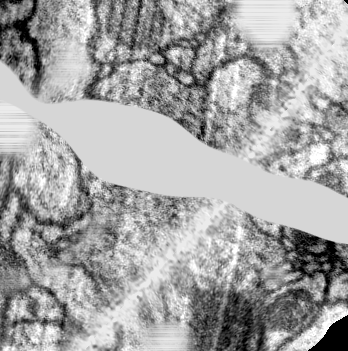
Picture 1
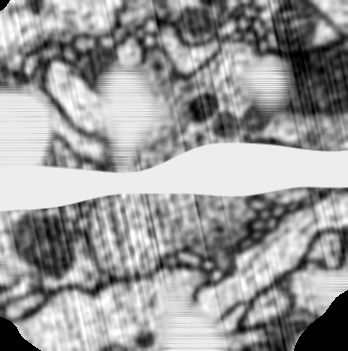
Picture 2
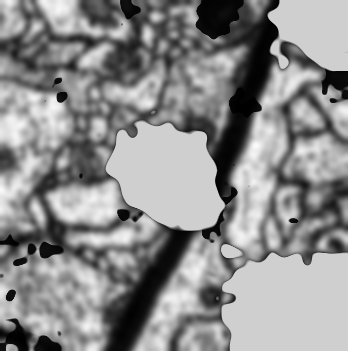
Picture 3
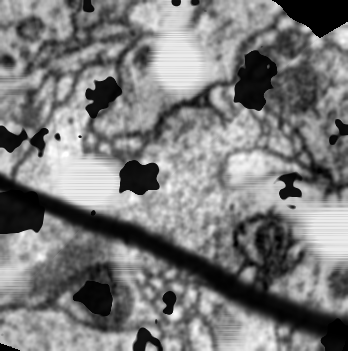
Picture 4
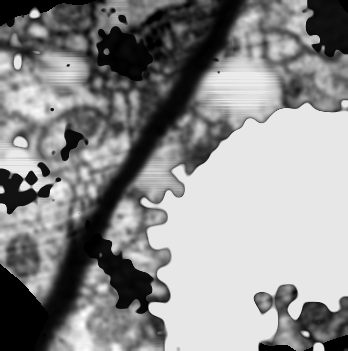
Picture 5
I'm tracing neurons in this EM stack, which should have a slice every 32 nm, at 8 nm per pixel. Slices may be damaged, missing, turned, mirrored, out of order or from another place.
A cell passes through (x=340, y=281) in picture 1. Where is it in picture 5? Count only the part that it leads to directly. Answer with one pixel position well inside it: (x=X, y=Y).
(x=77, y=43)

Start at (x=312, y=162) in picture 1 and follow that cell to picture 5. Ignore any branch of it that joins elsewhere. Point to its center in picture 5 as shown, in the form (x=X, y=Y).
(x=114, y=149)

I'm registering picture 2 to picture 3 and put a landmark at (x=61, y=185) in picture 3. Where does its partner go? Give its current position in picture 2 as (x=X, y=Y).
(x=65, y=64)

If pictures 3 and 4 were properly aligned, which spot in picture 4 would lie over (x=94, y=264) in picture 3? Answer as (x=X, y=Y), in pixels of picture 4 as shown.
(x=304, y=149)

